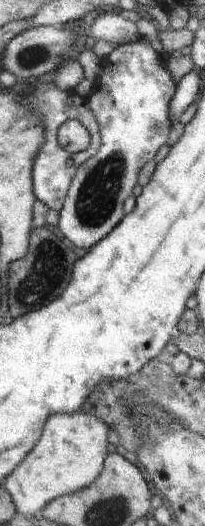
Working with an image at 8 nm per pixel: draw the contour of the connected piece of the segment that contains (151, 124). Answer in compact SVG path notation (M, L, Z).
M138 35L136 42L116 46L103 58L102 76L97 80L94 91L88 97L89 107L97 118L101 134L101 149L82 170L78 170L78 178L74 178L74 186L70 186L70 202L66 202L66 210L60 210L58 228L65 238L74 246L91 250L98 242L109 235L110 230L122 221L122 204L132 194L132 188L138 182L140 168L156 156L158 148L166 144L170 134L170 116L168 104L172 104L172 96L176 84L172 82L168 70L164 70L164 62L160 62L160 54Z

